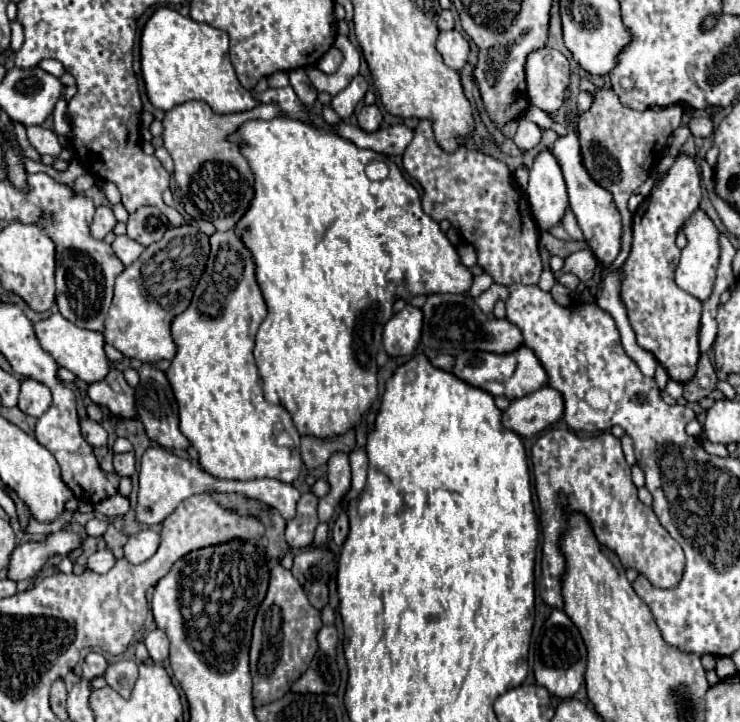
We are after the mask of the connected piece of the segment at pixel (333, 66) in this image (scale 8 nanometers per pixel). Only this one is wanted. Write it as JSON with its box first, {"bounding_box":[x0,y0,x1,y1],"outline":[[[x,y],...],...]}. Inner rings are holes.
{"bounding_box":[318,48,342,74],"outline":[[[330,48],[328,54],[324,54],[324,58],[318,62],[318,68],[324,72],[324,74],[332,74],[338,70],[338,66],[342,64],[342,52],[338,48]]]}

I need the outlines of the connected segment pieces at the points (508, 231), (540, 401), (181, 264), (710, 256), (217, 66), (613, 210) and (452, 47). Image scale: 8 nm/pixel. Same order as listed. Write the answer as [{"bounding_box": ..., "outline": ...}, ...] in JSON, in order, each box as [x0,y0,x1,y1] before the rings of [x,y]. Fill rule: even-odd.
[{"bounding_box":[402,120,542,286],"outline":[[[420,120],[414,138],[404,150],[402,156],[404,170],[422,186],[422,210],[436,222],[448,220],[452,228],[458,230],[462,240],[470,244],[476,250],[478,266],[492,276],[494,284],[510,286],[514,282],[520,284],[538,284],[538,278],[542,274],[542,260],[540,260],[540,230],[536,228],[536,222],[532,214],[528,212],[528,200],[524,192],[516,186],[512,172],[508,166],[488,154],[482,154],[480,150],[468,150],[466,146],[458,146],[452,154],[444,152],[432,132],[430,120]]]},{"bounding_box":[502,386,564,438],"outline":[[[542,386],[522,398],[510,402],[502,412],[502,426],[522,438],[530,438],[550,424],[558,422],[564,414],[564,400],[550,386]]]},{"bounding_box":[104,224,210,362],"outline":[[[182,224],[178,228],[168,228],[160,242],[148,246],[136,262],[132,262],[114,284],[114,300],[104,322],[104,338],[126,358],[136,358],[140,362],[172,360],[176,354],[176,344],[170,336],[172,320],[182,314],[192,292],[204,272],[210,254],[208,236],[202,234],[192,224]]]},{"bounding_box":[676,210,720,300],"outline":[[[696,210],[686,222],[684,222],[684,234],[686,234],[686,246],[682,248],[682,256],[680,256],[680,264],[676,268],[676,284],[686,290],[688,294],[692,294],[698,300],[706,300],[712,294],[712,286],[714,286],[714,278],[716,278],[716,268],[718,268],[718,260],[720,260],[720,242],[718,242],[718,228],[714,226],[714,222],[710,220],[710,216],[704,210]]]},{"bounding_box":[140,8,258,114],"outline":[[[158,8],[140,34],[140,64],[148,100],[158,110],[170,110],[188,100],[204,100],[216,114],[252,110],[258,102],[244,90],[228,58],[228,34],[200,24],[172,8]]]},{"bounding_box":[554,114,624,268],"outline":[[[566,114],[568,120],[568,136],[562,136],[556,140],[554,144],[554,158],[558,160],[564,180],[566,180],[566,188],[568,188],[568,196],[570,196],[570,210],[576,214],[576,220],[584,232],[584,238],[588,240],[590,248],[594,250],[594,256],[598,258],[598,262],[602,262],[606,268],[614,262],[614,258],[620,254],[622,250],[622,234],[624,234],[624,226],[622,226],[622,214],[618,212],[612,194],[602,188],[598,182],[594,182],[588,174],[588,170],[582,164],[582,154],[580,154],[580,142],[578,136],[574,134],[574,126],[572,126],[572,114]]]},{"bounding_box":[436,30,470,70],"outline":[[[448,30],[448,32],[440,32],[438,40],[436,40],[436,50],[440,52],[440,56],[444,58],[444,64],[450,66],[452,70],[460,70],[470,54],[470,46],[464,40],[464,36],[456,30]]]}]

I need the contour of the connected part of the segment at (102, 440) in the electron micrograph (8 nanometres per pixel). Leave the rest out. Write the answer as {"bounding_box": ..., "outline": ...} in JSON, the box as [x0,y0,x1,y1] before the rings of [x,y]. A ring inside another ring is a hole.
{"bounding_box":[80,418,108,448],"outline":[[[86,418],[86,420],[80,422],[80,426],[82,426],[82,436],[86,438],[86,442],[88,442],[90,446],[94,446],[94,448],[106,446],[106,438],[108,438],[108,434],[106,434],[106,430],[104,430],[98,422]]]}

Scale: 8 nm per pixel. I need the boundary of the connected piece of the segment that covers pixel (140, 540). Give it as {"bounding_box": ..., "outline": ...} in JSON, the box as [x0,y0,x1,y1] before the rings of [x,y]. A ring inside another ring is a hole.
{"bounding_box":[124,528,160,564],"outline":[[[144,528],[128,538],[128,542],[124,546],[124,556],[132,564],[146,562],[148,558],[154,556],[154,552],[158,550],[158,544],[160,544],[160,534],[150,528]]]}

